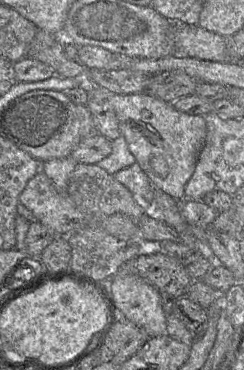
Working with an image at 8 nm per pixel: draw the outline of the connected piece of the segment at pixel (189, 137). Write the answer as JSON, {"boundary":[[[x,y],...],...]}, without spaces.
{"boundary":[[[86,72],[74,77],[74,80],[79,83],[78,88],[89,93],[90,99],[104,100],[113,108],[121,135],[155,188],[178,201],[185,199],[185,186],[194,173],[206,138],[204,116],[178,111],[173,103],[165,102],[146,92],[129,95],[113,93],[96,85]]]}

